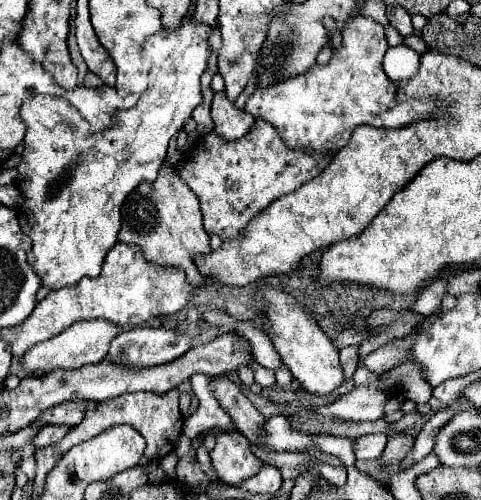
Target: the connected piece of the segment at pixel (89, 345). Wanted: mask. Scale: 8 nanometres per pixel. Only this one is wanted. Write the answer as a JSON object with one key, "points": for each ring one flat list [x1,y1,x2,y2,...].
{"points":[[96,319,96,321,80,321,74,323,72,327,68,327,66,331,62,331,60,335,56,335,50,341,38,343,32,349,28,349,20,361,24,371,30,373,50,373,56,369,80,369,82,365,88,363,100,363,110,349,112,339,120,333,120,327,116,323,104,321,104,319]]}

